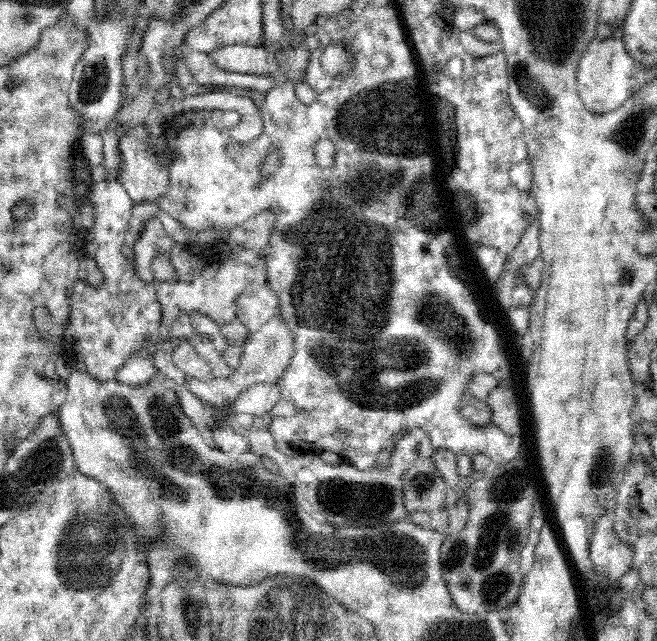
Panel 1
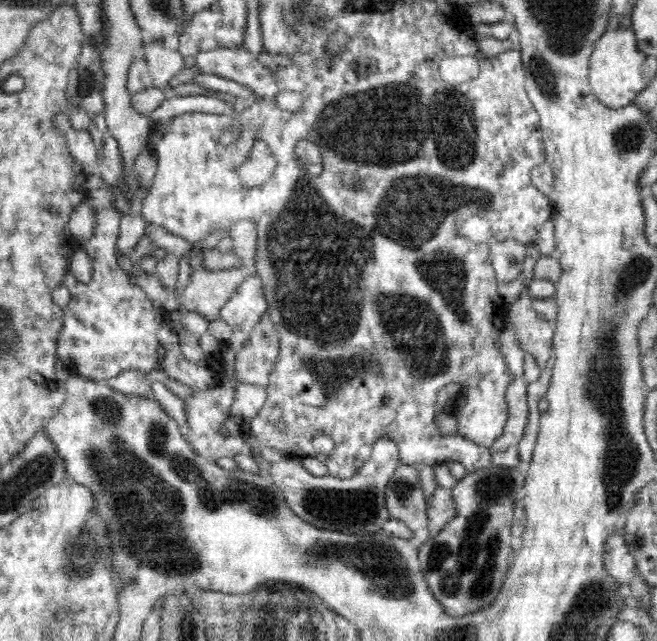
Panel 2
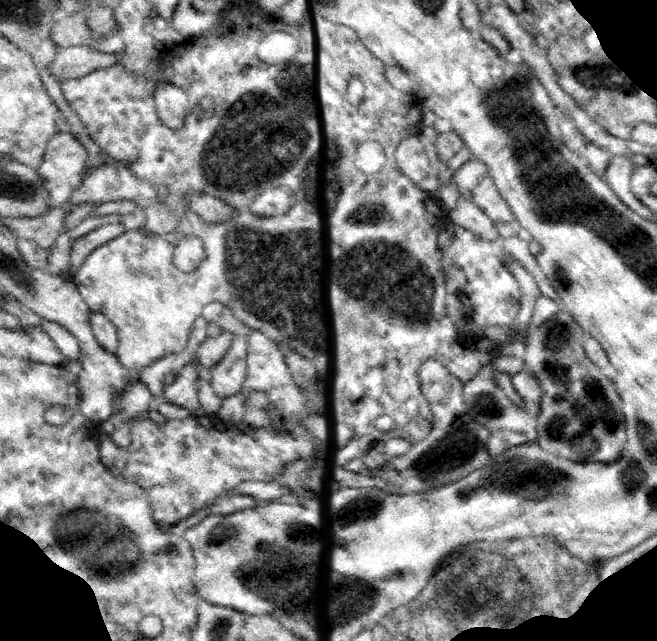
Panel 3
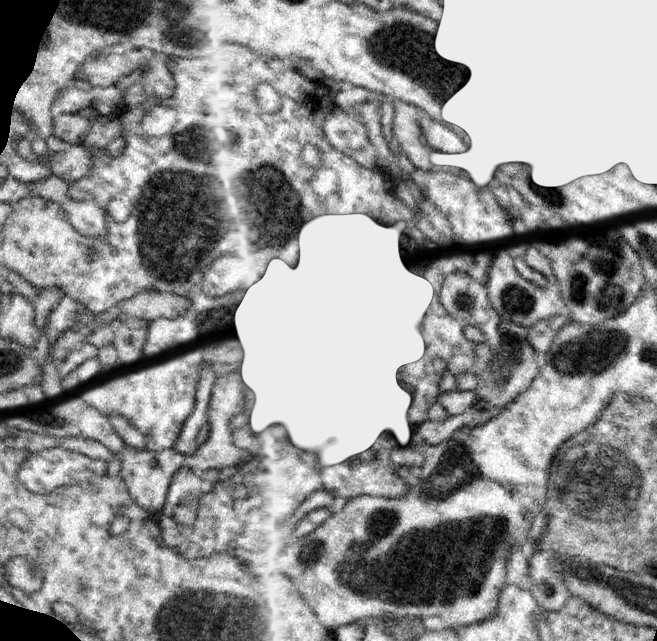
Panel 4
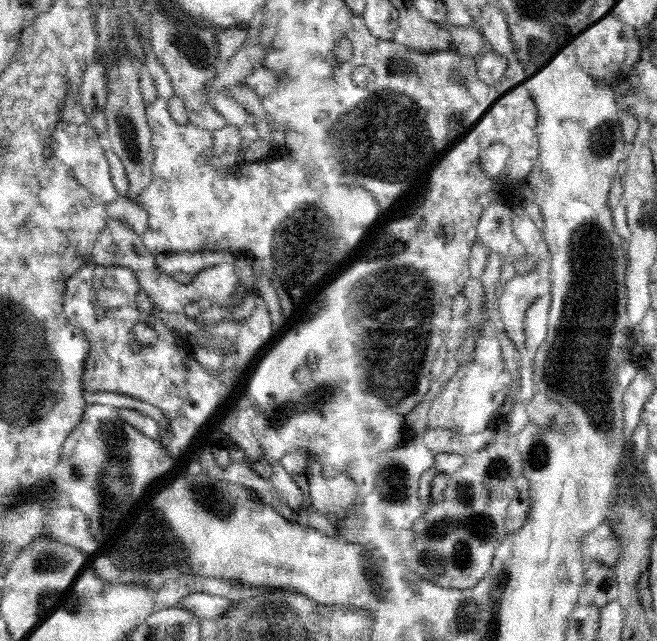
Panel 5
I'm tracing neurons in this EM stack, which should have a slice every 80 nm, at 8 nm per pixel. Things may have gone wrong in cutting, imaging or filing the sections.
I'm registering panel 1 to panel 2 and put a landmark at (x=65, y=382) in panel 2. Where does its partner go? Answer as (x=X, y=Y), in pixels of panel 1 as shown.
(x=69, y=381)

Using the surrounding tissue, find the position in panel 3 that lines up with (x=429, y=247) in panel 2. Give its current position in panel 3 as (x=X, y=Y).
(x=343, y=200)

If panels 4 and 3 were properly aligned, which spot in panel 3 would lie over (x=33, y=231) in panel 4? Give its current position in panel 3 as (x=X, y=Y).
(x=118, y=95)

